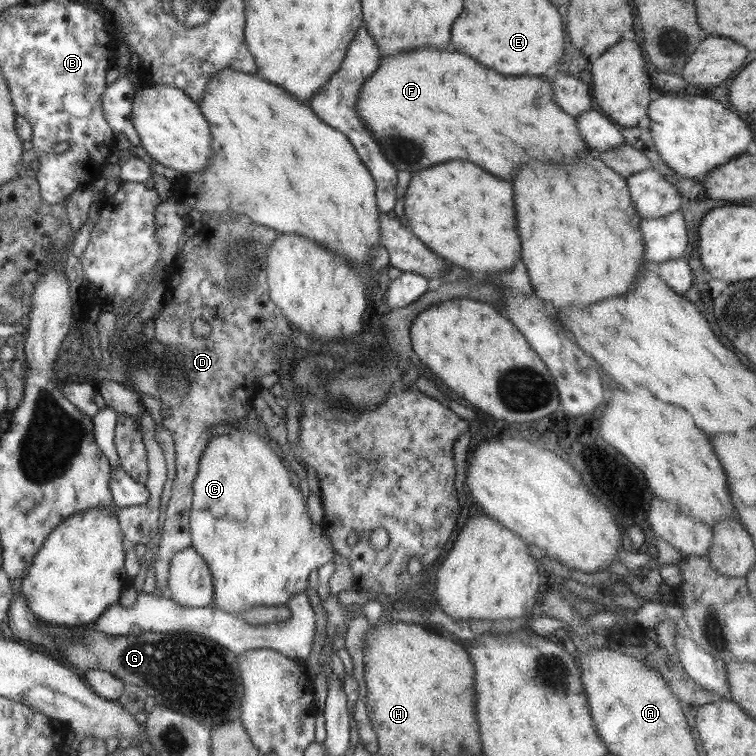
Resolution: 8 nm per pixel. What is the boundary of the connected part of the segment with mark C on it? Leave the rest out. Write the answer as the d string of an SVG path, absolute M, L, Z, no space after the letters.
M245 424L234 425L233 430L228 434L212 436L207 442L206 447L198 461L197 473L192 481L192 502L188 518L189 532L191 538L191 548L197 552L207 564L208 572L212 578L213 601L214 608L222 612L239 617L244 611L249 611L254 607L275 607L285 605L293 595L300 594L306 590L309 574L323 566L326 562L332 560L334 552L331 548L329 539L323 535L321 526L311 523L309 515L307 515L307 507L303 501L303 496L298 488L291 485L291 472L285 461L280 458L277 453L267 445L268 435L261 430L254 429L251 431L243 430Z

